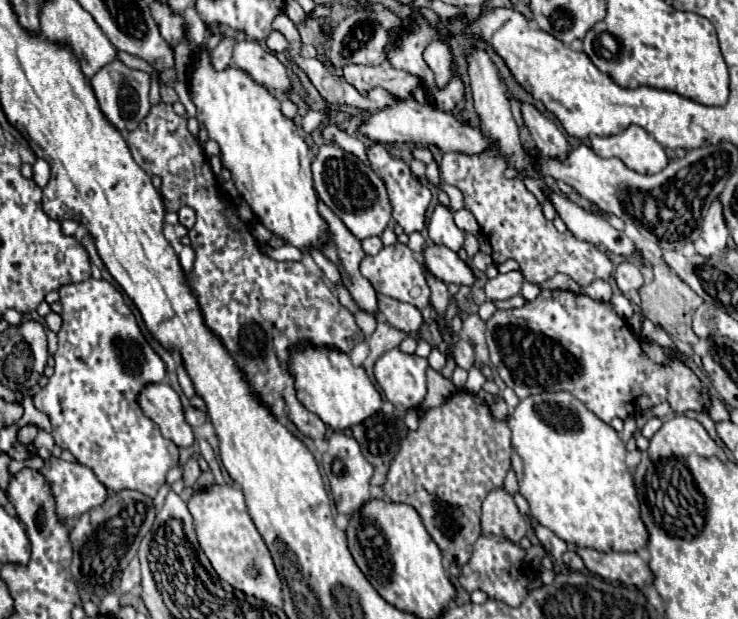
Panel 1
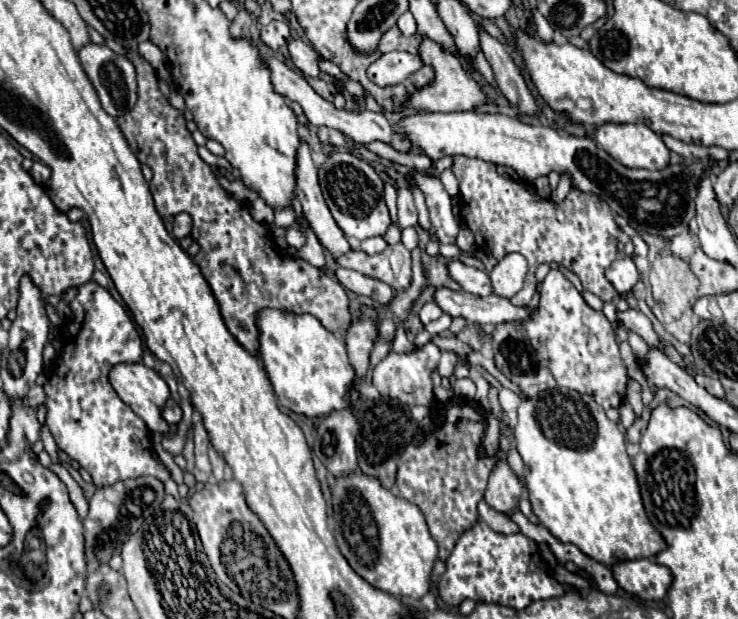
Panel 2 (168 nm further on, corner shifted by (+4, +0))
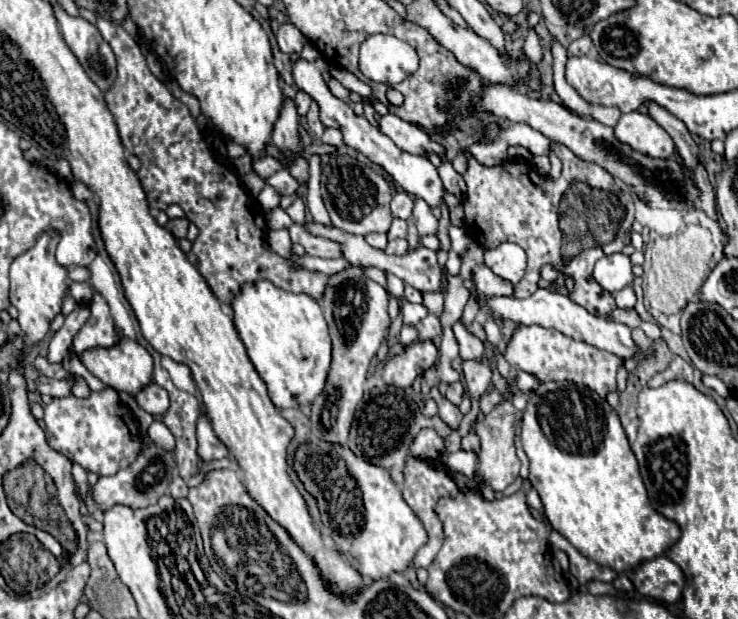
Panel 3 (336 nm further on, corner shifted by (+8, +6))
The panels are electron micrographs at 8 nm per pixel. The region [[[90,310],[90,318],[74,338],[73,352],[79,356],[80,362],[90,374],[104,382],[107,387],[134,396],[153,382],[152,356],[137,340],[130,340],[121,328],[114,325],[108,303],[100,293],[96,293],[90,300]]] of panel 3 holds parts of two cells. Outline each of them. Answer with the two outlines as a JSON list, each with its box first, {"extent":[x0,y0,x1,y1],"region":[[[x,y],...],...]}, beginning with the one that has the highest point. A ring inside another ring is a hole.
[{"extent":[73,293,117,356],"region":[[[96,293],[90,300],[90,310],[90,318],[73,341],[73,352],[78,356],[89,348],[110,347],[117,343],[117,327],[108,303],[100,293]]]},{"extent":[79,328,153,396],"region":[[[117,328],[117,343],[110,347],[96,346],[84,350],[79,354],[80,362],[96,378],[104,382],[107,387],[122,390],[130,396],[140,392],[140,389],[153,382],[153,359],[146,348],[143,348],[137,340],[127,338],[121,328]]]}]

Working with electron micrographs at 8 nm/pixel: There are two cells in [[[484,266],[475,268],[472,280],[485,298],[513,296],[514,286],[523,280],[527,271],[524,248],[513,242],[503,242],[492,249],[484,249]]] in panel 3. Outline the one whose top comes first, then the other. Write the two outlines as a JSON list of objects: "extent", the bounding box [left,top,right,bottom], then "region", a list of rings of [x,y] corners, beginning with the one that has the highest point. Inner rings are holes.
[{"extent":[484,242,527,284],"region":[[[503,242],[492,249],[484,249],[484,262],[494,274],[518,284],[527,271],[527,255],[524,248],[513,242]]]},{"extent":[472,265,515,297],"region":[[[486,265],[481,266],[480,269],[475,268],[473,272],[472,280],[475,288],[483,294],[483,297],[513,296],[515,284],[500,278]]]}]

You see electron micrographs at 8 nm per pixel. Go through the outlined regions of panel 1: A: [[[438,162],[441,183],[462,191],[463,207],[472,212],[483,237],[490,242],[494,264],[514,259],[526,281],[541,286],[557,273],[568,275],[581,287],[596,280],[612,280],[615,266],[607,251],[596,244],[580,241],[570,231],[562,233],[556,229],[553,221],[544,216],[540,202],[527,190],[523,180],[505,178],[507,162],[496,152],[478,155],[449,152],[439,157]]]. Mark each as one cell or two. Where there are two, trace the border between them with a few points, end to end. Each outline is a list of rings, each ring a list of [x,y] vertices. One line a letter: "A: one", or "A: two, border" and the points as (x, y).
A: one

